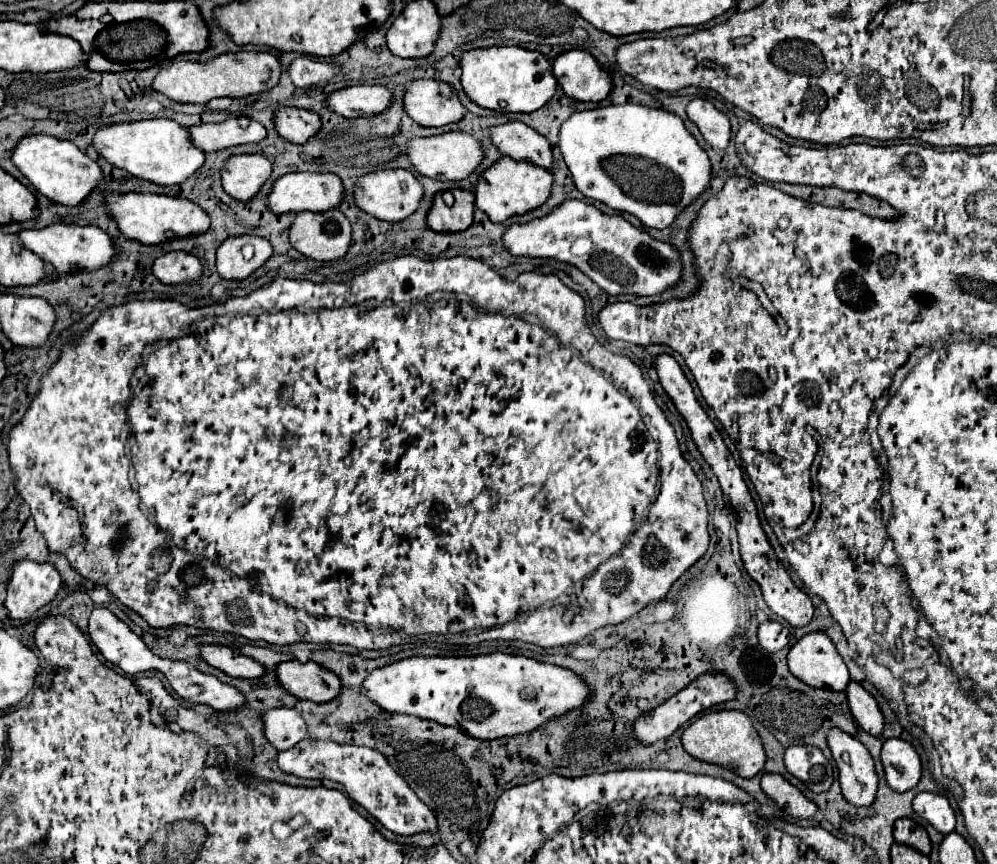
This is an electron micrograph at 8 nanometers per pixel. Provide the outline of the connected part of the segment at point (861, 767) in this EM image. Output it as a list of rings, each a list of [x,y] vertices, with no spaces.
[[[838,728],[828,732],[828,746],[840,770],[844,798],[854,806],[870,806],[878,790],[878,774],[868,748]]]

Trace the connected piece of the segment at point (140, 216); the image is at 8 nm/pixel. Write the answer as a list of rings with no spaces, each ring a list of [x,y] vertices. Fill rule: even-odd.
[[[136,192],[110,194],[106,198],[106,208],[118,220],[120,232],[142,244],[162,244],[172,238],[198,236],[202,232],[208,232],[210,228],[210,216],[206,216],[206,212],[198,204],[186,198],[172,198],[162,194],[136,194]]]

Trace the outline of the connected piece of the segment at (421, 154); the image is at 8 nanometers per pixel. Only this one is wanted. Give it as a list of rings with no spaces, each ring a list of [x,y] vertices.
[[[448,132],[432,138],[414,138],[408,146],[408,158],[414,164],[416,172],[436,180],[464,180],[476,166],[484,160],[484,146],[478,138],[464,132]]]

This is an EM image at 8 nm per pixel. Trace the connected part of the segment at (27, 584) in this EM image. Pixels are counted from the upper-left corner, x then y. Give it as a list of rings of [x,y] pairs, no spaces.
[[[22,560],[14,564],[4,606],[8,608],[10,618],[28,620],[36,610],[52,602],[60,588],[62,578],[52,564],[36,564],[30,560]]]

